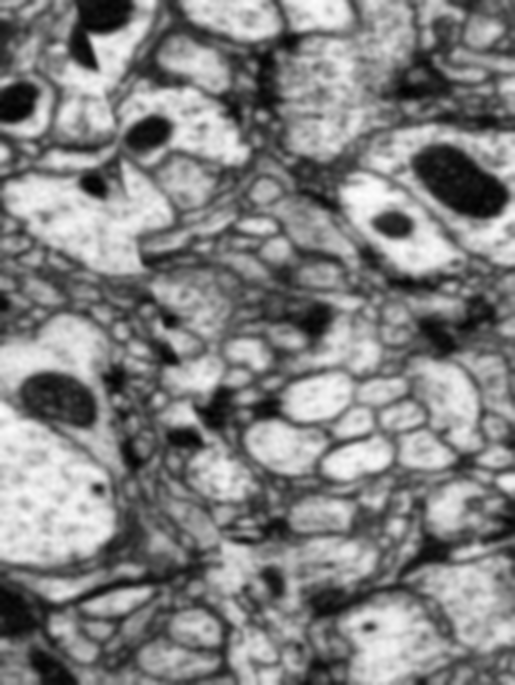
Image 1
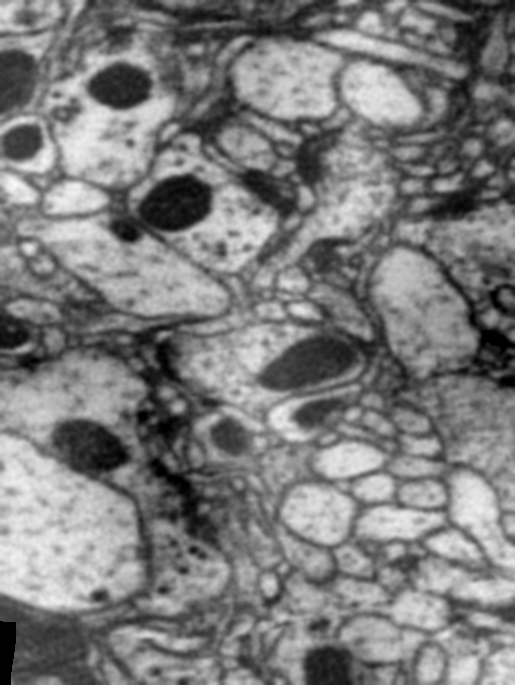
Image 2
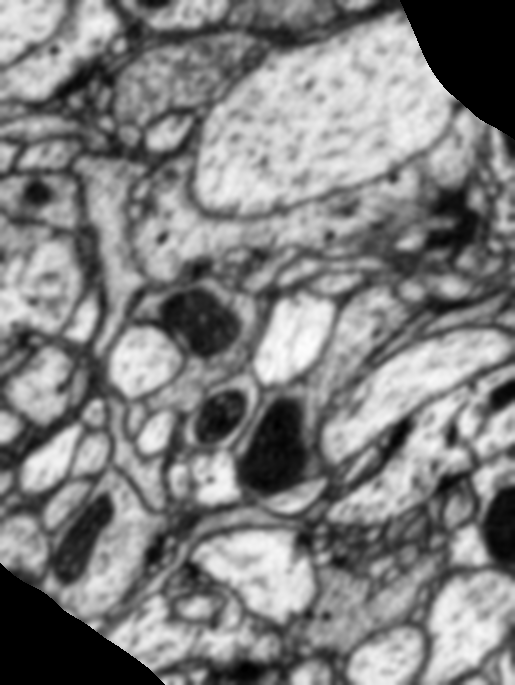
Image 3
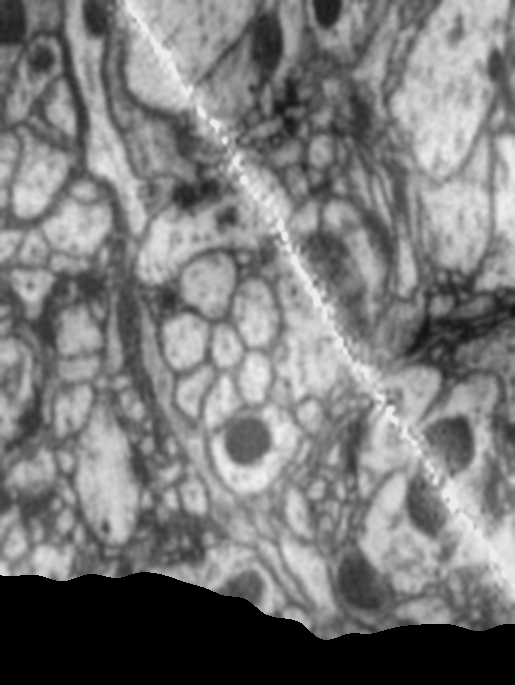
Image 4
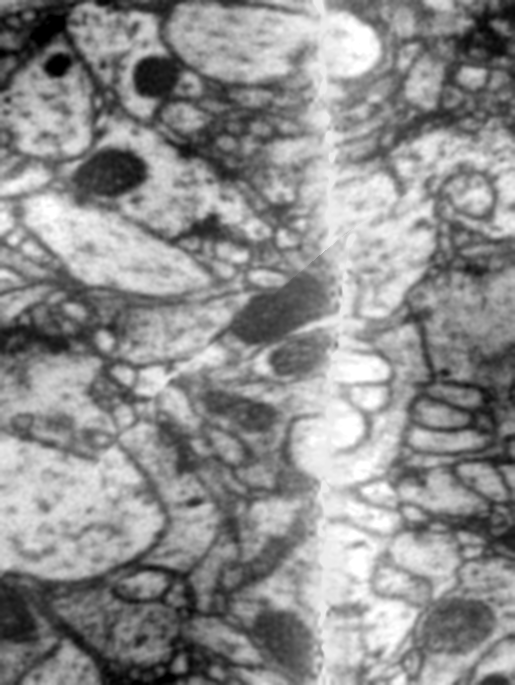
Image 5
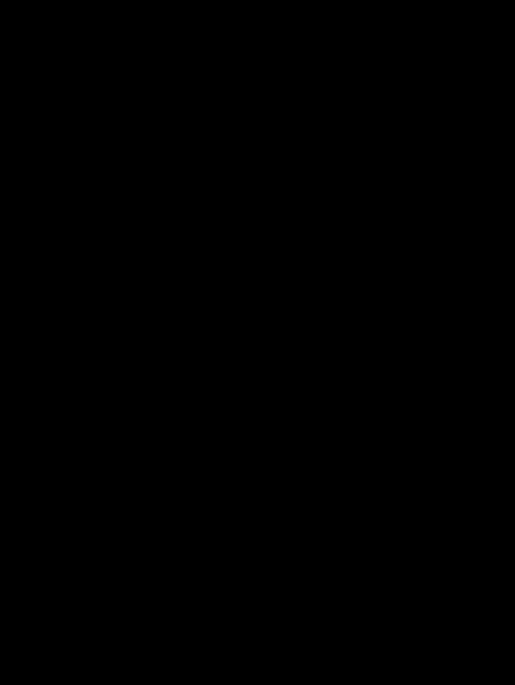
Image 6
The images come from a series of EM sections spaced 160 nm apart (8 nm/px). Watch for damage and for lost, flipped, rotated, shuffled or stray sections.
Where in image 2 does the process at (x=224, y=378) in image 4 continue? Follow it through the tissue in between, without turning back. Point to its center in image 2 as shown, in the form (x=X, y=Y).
(x=425, y=494)

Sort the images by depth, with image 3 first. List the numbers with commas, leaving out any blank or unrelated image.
3, 5, 2, 1, 4

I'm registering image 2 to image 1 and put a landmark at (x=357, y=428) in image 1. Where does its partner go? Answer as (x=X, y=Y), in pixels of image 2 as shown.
(x=363, y=498)

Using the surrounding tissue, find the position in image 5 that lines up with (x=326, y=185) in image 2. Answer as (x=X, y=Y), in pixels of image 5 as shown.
(x=260, y=150)

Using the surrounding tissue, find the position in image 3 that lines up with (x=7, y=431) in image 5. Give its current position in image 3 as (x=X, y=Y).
(x=412, y=159)

